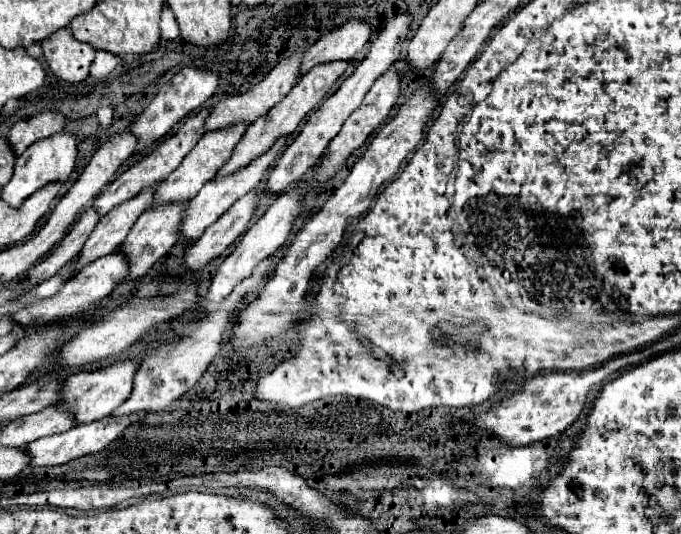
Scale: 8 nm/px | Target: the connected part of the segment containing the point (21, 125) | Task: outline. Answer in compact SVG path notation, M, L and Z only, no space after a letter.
M41 112L29 120L23 120L23 122L17 122L13 128L11 128L11 134L9 134L9 144L11 144L11 150L15 152L15 156L23 154L23 150L27 150L33 142L37 140L43 140L43 138L49 138L53 134L59 134L65 126L65 118L57 112Z

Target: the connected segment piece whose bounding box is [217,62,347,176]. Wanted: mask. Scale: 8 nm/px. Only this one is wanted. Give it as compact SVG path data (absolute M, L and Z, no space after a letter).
M329 62L329 64L319 64L311 70L311 74L305 74L303 80L291 88L291 92L267 114L267 118L259 118L259 122L251 124L247 128L247 132L243 134L243 138L239 140L239 144L235 146L231 158L227 160L227 164L221 166L221 170L217 172L217 176L227 176L237 172L239 168L251 164L255 158L263 156L265 150L271 150L271 146L281 138L281 136L291 136L297 126L323 102L323 98L327 96L327 92L335 86L335 80L339 76L343 76L347 70L347 62Z

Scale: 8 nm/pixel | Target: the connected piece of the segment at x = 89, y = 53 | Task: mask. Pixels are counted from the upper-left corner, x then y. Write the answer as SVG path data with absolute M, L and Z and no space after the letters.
M63 28L57 34L51 34L51 38L43 40L41 44L45 52L45 62L49 64L51 72L65 80L65 82L83 82L89 76L89 66L95 60L95 48L87 46L73 38L73 34Z

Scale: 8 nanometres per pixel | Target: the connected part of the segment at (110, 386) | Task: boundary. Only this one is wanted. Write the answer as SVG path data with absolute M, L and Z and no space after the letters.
M125 360L125 362L117 362L113 366L101 368L97 372L71 374L65 380L65 388L63 388L59 404L69 406L69 412L73 416L75 424L89 424L99 418L105 418L111 414L111 410L115 410L119 404L123 404L129 398L129 394L133 390L133 376L135 376L137 368L139 368L139 364Z

